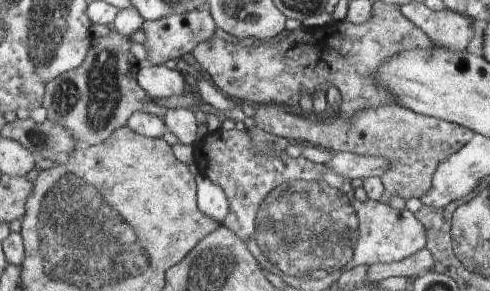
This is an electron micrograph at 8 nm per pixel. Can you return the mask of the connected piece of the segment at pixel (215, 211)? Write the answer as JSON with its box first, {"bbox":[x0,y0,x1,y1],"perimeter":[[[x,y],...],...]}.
{"bbox":[196,172,231,225],"perimeter":[[[201,172],[196,178],[200,209],[221,225],[222,221],[231,212],[231,205],[228,204],[228,197],[226,197],[224,189]]]}

